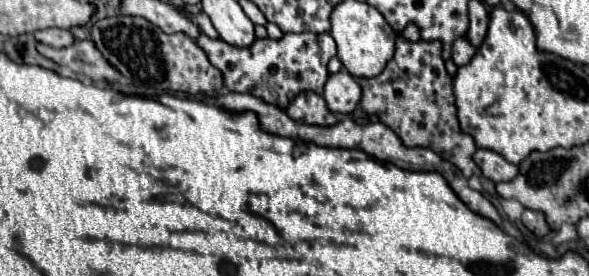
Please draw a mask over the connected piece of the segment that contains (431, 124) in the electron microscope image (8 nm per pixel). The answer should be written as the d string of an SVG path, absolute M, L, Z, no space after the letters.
M398 36L396 54L386 64L382 74L374 78L358 78L358 84L362 86L360 106L366 114L376 114L386 126L390 126L402 138L404 146L424 146L436 150L436 154L440 154L444 160L458 166L466 178L472 174L480 176L480 168L472 160L476 144L472 136L460 130L452 78L444 68L440 50L440 42L406 42L402 36Z

